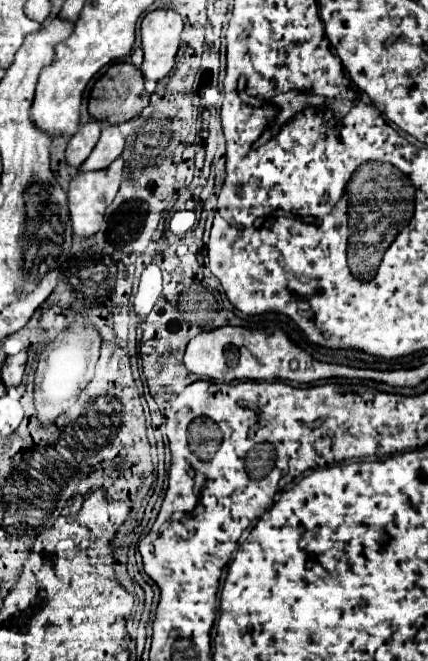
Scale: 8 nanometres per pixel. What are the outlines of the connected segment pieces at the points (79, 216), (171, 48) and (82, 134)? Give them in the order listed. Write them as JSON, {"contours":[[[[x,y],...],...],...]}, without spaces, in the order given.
{"contours":[[[[117,157],[109,169],[101,171],[91,171],[91,173],[79,173],[71,179],[69,193],[67,193],[67,203],[69,203],[69,215],[71,215],[71,227],[75,237],[93,237],[103,223],[105,209],[111,205],[111,201],[117,195],[119,183],[121,183],[121,173],[123,173],[123,157]]],[[[171,9],[149,11],[141,21],[141,49],[145,53],[141,73],[147,81],[161,81],[173,69],[181,41],[183,21]]],[[[91,121],[77,129],[77,133],[67,143],[67,151],[65,151],[65,159],[71,167],[79,167],[89,157],[89,153],[93,151],[99,139],[99,133],[101,133],[99,121]]]]}

